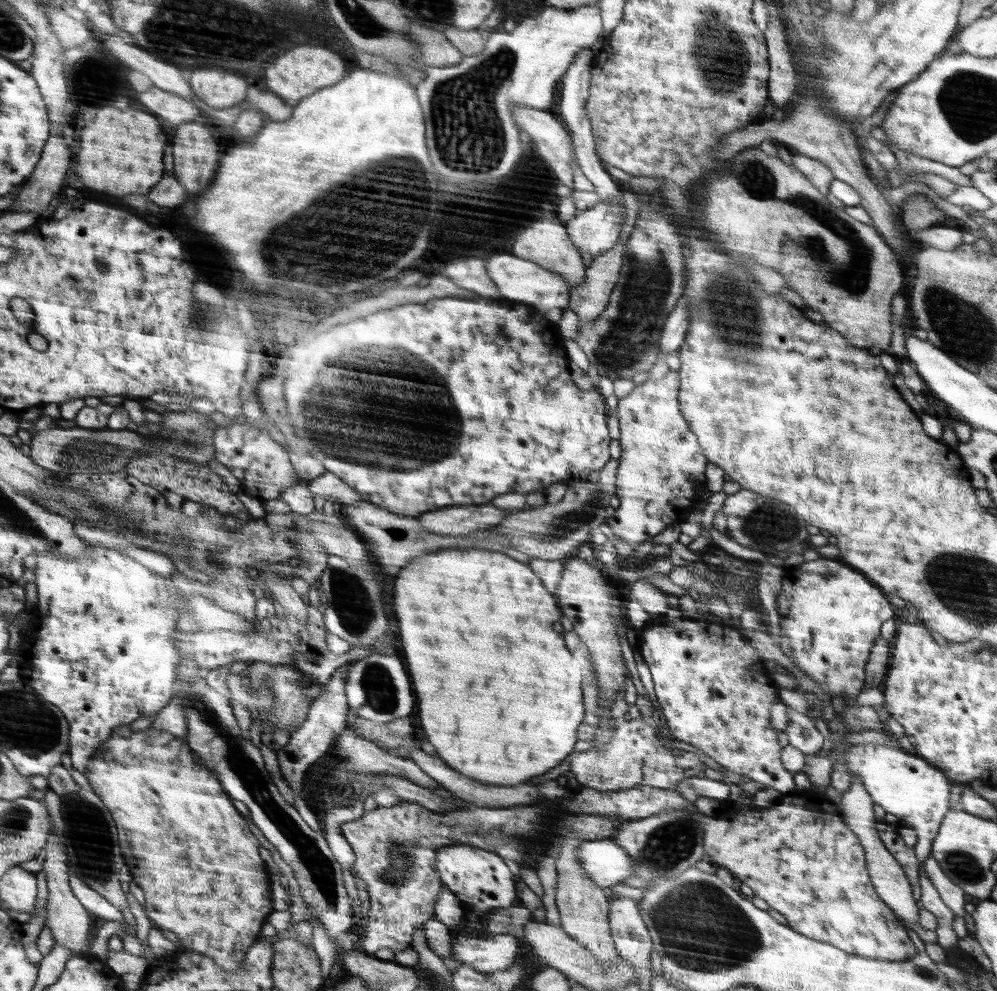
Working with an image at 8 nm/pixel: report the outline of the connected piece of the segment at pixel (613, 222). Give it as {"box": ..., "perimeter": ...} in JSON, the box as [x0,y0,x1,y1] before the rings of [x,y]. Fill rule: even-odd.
{"box":[566,200,626,258],"perimeter":[[[599,200],[593,207],[578,212],[574,219],[566,222],[568,236],[571,237],[572,243],[576,243],[576,248],[580,249],[580,252],[588,252],[594,258],[616,244],[618,236],[622,232],[626,213],[626,207],[620,201]]]}

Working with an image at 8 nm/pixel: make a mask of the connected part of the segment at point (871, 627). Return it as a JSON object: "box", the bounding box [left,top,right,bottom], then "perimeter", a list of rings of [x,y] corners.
{"box":[776,558,894,698],"perimeter":[[[820,558],[800,564],[796,570],[786,571],[781,594],[776,598],[776,610],[782,616],[782,630],[792,644],[792,663],[810,676],[830,698],[845,694],[854,698],[858,696],[865,683],[865,666],[870,659],[870,648],[880,636],[880,624],[894,616],[894,608],[886,596],[858,572],[834,560]]]}

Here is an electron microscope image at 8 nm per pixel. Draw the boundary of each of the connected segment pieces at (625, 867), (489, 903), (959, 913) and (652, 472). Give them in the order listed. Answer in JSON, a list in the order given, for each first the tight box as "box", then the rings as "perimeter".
[{"box":[576,838,636,887],"perimeter":[[[610,838],[585,841],[576,857],[586,875],[600,887],[612,887],[636,872],[628,851]]]},{"box":[436,844,518,918],"perimeter":[[[446,844],[436,852],[436,866],[449,890],[458,896],[467,911],[474,912],[479,918],[490,914],[492,910],[514,906],[518,900],[516,878],[512,870],[500,856],[492,854],[488,849],[480,850],[472,844]]]},{"box":[923,856,966,917],"perimeter":[[[928,856],[924,860],[923,869],[928,875],[928,879],[932,881],[934,887],[939,892],[942,902],[952,910],[956,917],[963,917],[965,913],[964,905],[966,904],[966,893],[960,886],[954,884],[942,872],[938,862],[933,856]]]},{"box":[605,371,707,547],"perimeter":[[[669,371],[660,380],[635,385],[630,395],[618,399],[620,458],[617,468],[616,496],[619,506],[605,523],[615,536],[633,547],[673,525],[684,523],[698,506],[698,492],[704,486],[707,455],[683,416],[679,403],[682,382],[677,371]]]}]

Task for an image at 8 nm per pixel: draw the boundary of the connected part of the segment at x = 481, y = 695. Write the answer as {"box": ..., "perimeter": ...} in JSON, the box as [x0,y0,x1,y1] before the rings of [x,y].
{"box":[393,550,586,786],"perimeter":[[[438,550],[428,556],[412,560],[396,578],[394,584],[393,606],[395,618],[400,626],[400,642],[406,654],[408,672],[412,676],[414,692],[418,696],[418,708],[420,708],[420,722],[424,726],[424,732],[428,734],[430,744],[436,748],[436,754],[456,772],[466,774],[470,778],[476,778],[486,784],[502,786],[502,784],[518,784],[526,782],[532,776],[544,774],[550,768],[558,766],[578,742],[576,730],[579,730],[580,722],[584,718],[586,710],[583,702],[583,692],[580,690],[580,674],[576,674],[574,658],[570,650],[566,650],[564,634],[566,633],[560,624],[560,610],[556,606],[556,600],[550,592],[545,590],[540,578],[526,566],[526,559],[510,558],[502,552],[488,552],[488,550]]]}

